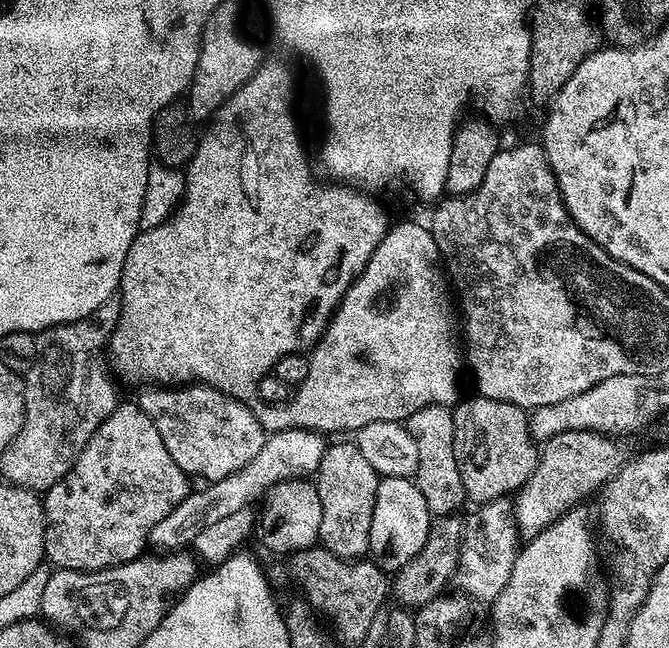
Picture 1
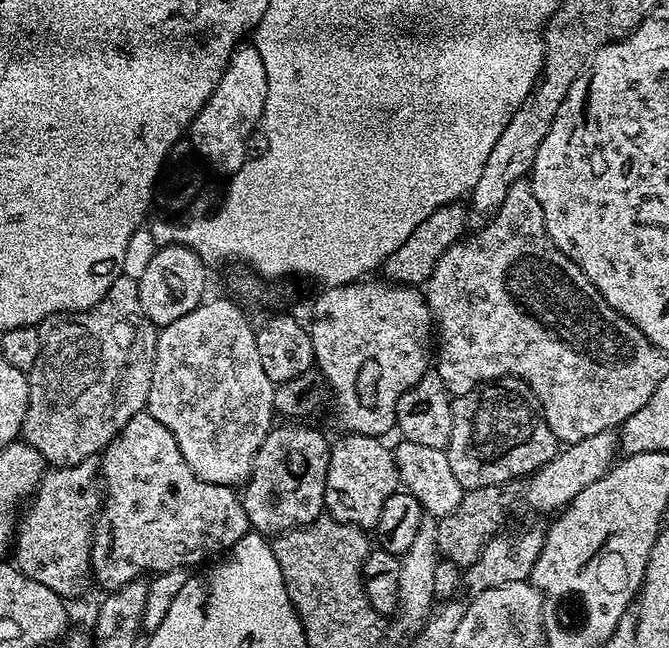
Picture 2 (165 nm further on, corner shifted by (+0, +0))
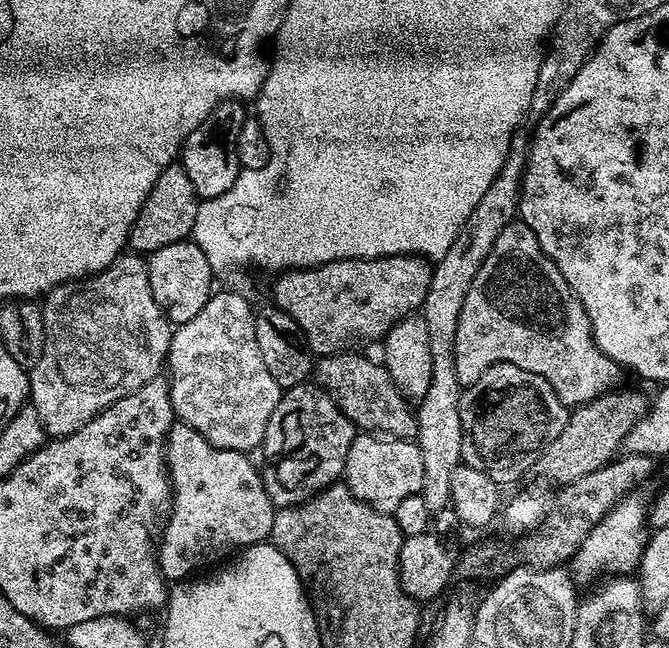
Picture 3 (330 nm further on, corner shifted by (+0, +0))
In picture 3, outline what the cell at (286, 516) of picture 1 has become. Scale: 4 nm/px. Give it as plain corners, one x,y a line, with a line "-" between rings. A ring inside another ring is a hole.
305,382
287,389
281,395
278,406
274,406
270,422
266,422
262,445
266,494
270,494
277,509
305,504
323,488
337,483
344,475
346,454
350,454
350,446
357,435
356,425
342,414
340,407
323,388

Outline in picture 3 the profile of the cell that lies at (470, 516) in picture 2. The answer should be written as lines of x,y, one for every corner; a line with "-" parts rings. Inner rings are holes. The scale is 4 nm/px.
613,390
573,407
568,413
566,426
562,426
562,434
558,434
558,438
554,438
554,442
550,442
550,446
543,448
536,457
531,475
540,480
549,480
555,486
563,486
606,467
621,451
629,430
648,413
650,407
649,397
644,397
640,392
624,391

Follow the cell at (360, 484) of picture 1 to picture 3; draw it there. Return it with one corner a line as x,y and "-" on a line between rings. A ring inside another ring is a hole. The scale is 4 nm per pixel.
358,434
350,446
350,454
346,454
342,480
359,500
366,502
374,510
394,514
406,497
419,496
424,491
424,466
420,446
415,439
399,440
397,436

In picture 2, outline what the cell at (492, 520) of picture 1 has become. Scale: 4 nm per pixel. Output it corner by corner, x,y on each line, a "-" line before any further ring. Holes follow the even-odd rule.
615,431
594,434
594,438
567,445
563,450
557,451
553,460
532,473
526,484
526,504
528,500
529,506
540,512
555,513
567,508
573,498
582,494
586,486
590,486
590,482
598,482
598,478
606,475
617,459
616,452
618,453
618,436

